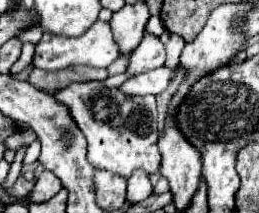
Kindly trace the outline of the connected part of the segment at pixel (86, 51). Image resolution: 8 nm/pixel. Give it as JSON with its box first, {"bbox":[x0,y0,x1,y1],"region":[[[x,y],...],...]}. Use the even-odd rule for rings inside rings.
{"bbox":[34,22,120,70],"region":[[[94,22],[82,36],[68,38],[68,36],[56,36],[56,34],[44,34],[40,44],[36,46],[34,64],[42,70],[62,70],[74,64],[86,64],[96,68],[108,68],[116,58],[120,56],[118,44],[112,38],[112,30],[108,22]]]}

